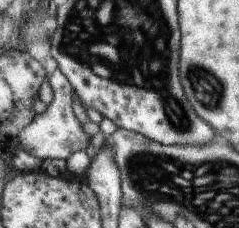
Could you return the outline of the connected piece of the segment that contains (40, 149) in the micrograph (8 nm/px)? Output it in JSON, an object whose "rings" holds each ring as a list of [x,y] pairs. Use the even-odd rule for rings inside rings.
{"rings":[[[58,68],[52,69],[45,77],[46,83],[53,91],[53,99],[49,101],[44,113],[36,114],[34,119],[16,135],[16,139],[20,150],[30,153],[36,159],[67,159],[76,151],[85,150],[92,136],[83,132],[81,123],[72,114],[70,105],[74,100],[74,93],[66,77],[58,71]]]}

